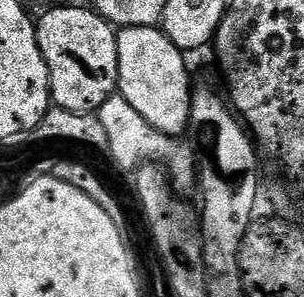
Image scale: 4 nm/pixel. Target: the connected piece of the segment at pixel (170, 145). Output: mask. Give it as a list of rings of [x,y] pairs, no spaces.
[[[122,94],[111,95],[96,114],[104,125],[104,133],[108,133],[109,158],[114,158],[120,166],[130,167],[129,169],[137,168],[139,165],[161,165],[168,172],[175,188],[190,187],[193,183],[195,186],[195,152],[187,144],[186,148],[184,144],[178,143],[182,141],[175,136],[165,135],[152,129],[152,125],[148,125],[148,121],[144,121],[144,117],[140,117],[140,113],[132,109],[132,105],[128,105],[128,101]]]

